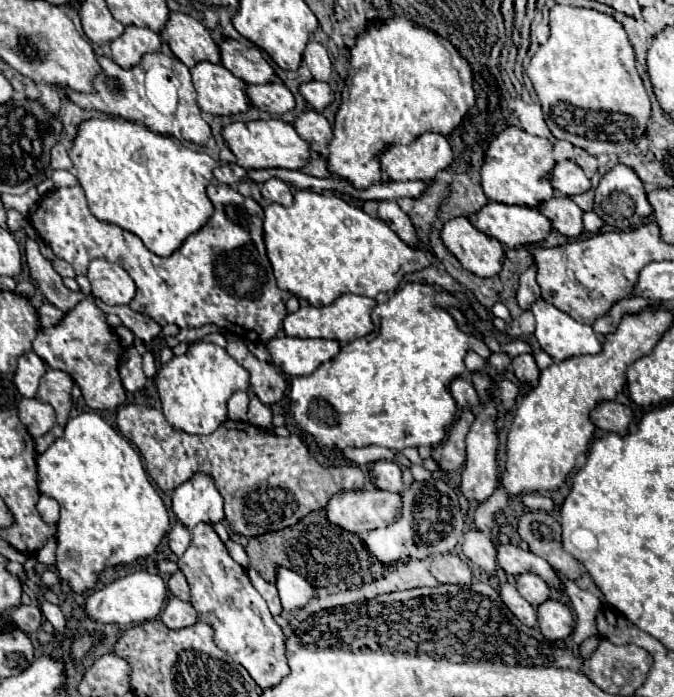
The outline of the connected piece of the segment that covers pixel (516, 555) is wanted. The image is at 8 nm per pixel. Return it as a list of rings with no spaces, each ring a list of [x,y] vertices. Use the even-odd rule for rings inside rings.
[[[500,544],[498,546],[498,554],[496,554],[496,560],[498,560],[498,566],[508,574],[508,576],[520,576],[524,572],[532,572],[532,574],[538,574],[540,578],[544,578],[548,582],[548,586],[552,588],[558,588],[558,590],[564,590],[562,582],[554,576],[554,570],[552,566],[532,554],[532,552],[526,552],[522,550],[520,546],[514,546],[514,544]]]

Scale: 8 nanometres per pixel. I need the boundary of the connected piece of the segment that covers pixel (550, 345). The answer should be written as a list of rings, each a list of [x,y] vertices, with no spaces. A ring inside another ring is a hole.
[[[538,300],[530,310],[536,316],[536,340],[554,362],[580,354],[598,354],[602,350],[592,326],[576,322],[554,304]]]

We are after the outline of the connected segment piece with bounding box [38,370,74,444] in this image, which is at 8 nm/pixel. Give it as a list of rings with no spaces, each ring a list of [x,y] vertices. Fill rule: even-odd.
[[[48,370],[42,380],[40,380],[40,388],[38,388],[38,400],[50,404],[56,410],[56,424],[52,426],[52,430],[48,434],[42,436],[42,442],[54,442],[56,438],[62,436],[64,426],[70,418],[70,412],[74,408],[72,402],[72,378],[62,372],[62,370]]]

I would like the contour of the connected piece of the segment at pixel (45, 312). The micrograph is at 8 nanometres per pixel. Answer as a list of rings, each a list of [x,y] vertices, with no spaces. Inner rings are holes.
[[[44,302],[42,306],[40,306],[40,322],[42,322],[42,326],[56,326],[62,318],[64,318],[64,312],[62,310],[58,310],[56,306],[52,306],[52,304],[48,304],[48,302]]]

